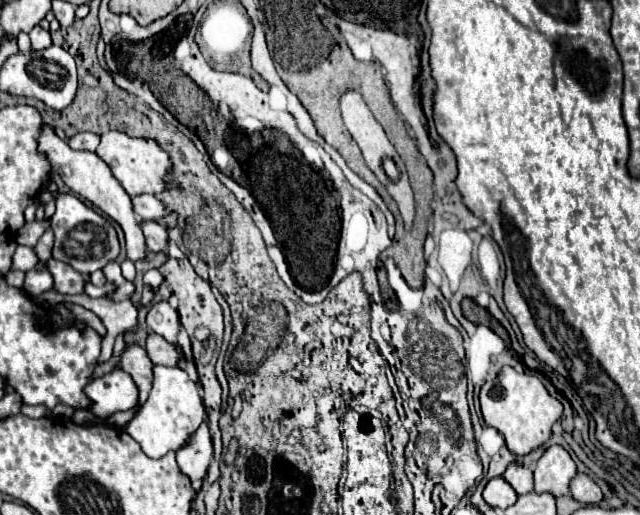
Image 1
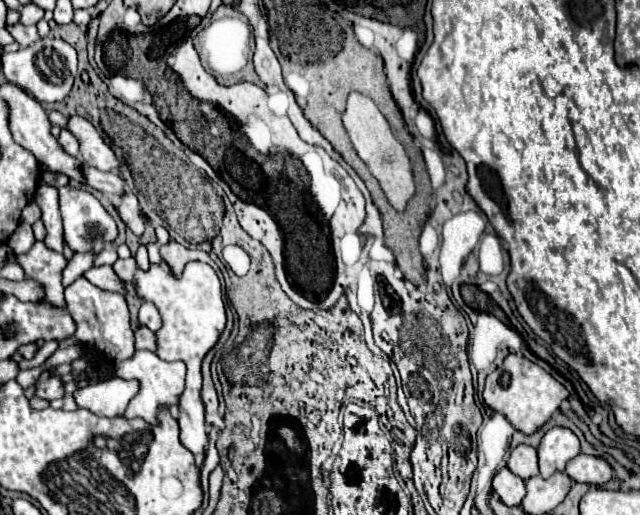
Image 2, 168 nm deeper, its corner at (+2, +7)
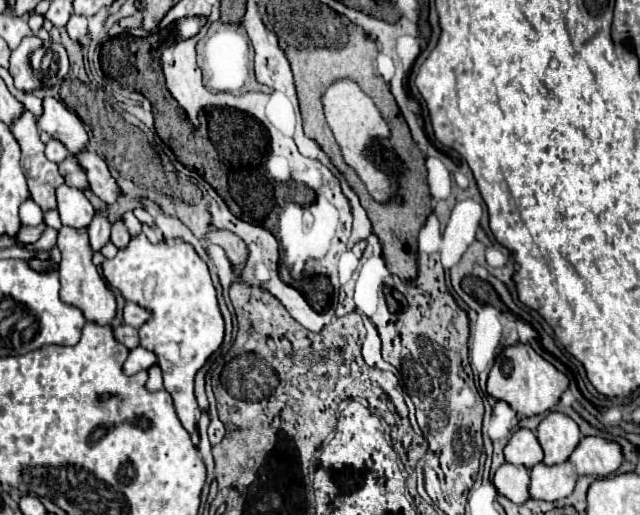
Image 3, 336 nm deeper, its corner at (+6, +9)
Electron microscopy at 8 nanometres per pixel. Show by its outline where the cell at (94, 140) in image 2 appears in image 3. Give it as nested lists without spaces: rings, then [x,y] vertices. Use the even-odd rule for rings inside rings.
[[[44,97],[42,107],[44,111],[36,121],[40,131],[46,131],[50,137],[58,139],[70,153],[88,147],[88,135],[82,121],[76,113],[70,113],[60,99]]]

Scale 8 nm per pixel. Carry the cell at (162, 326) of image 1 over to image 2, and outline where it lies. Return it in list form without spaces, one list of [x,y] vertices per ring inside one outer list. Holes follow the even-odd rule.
[[[144,301],[144,303],[142,303],[140,313],[138,313],[138,319],[140,319],[142,325],[146,325],[146,327],[152,329],[152,331],[158,331],[158,329],[162,327],[162,317],[160,317],[156,305],[150,303],[150,301]]]

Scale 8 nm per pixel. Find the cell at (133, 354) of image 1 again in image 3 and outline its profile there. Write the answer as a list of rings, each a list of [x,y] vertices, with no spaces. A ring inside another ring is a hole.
[[[62,227],[60,235],[58,235],[58,249],[62,253],[62,261],[60,261],[60,283],[62,283],[62,301],[76,305],[78,309],[82,309],[84,317],[88,321],[96,321],[96,323],[112,323],[114,315],[116,315],[116,301],[112,291],[108,289],[108,285],[102,281],[96,265],[92,263],[92,247],[90,247],[90,239],[88,239],[88,229],[74,229],[74,227]]]

